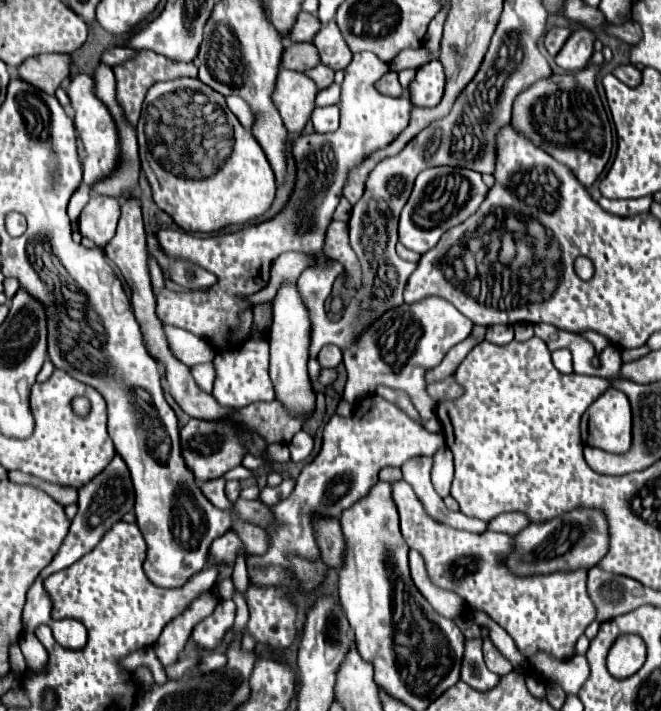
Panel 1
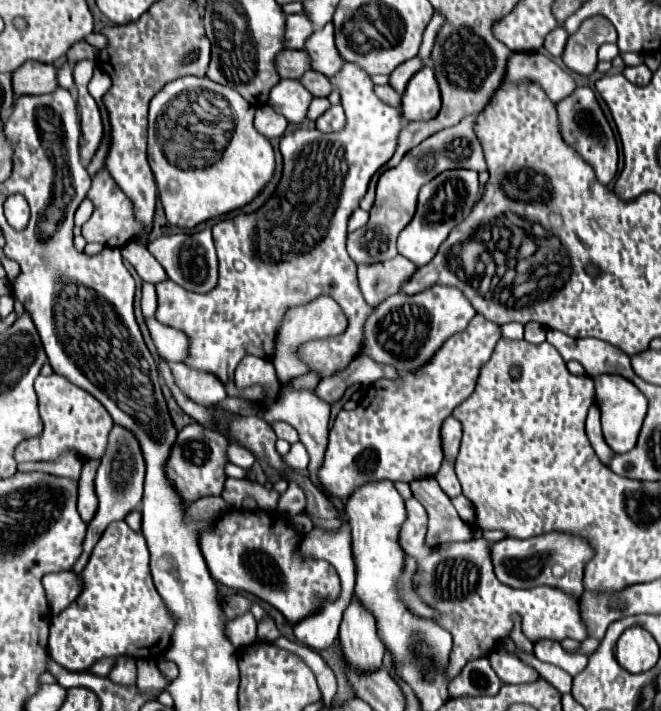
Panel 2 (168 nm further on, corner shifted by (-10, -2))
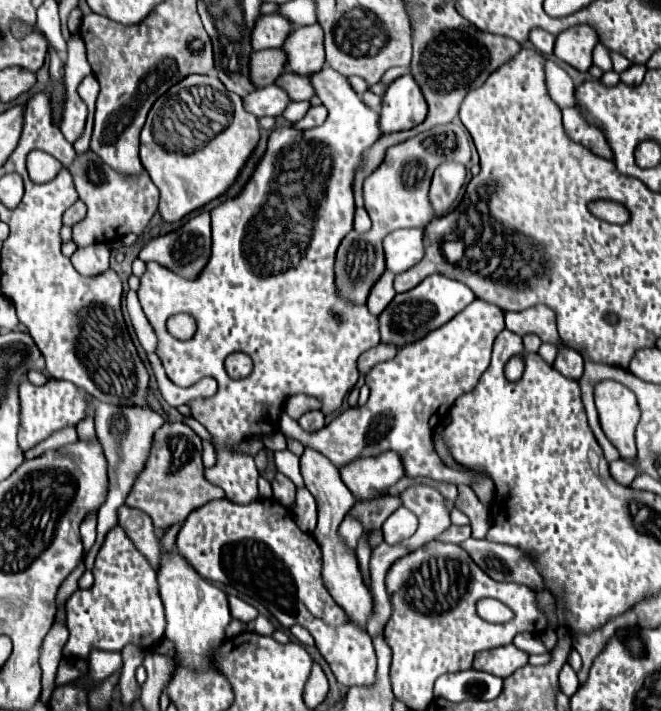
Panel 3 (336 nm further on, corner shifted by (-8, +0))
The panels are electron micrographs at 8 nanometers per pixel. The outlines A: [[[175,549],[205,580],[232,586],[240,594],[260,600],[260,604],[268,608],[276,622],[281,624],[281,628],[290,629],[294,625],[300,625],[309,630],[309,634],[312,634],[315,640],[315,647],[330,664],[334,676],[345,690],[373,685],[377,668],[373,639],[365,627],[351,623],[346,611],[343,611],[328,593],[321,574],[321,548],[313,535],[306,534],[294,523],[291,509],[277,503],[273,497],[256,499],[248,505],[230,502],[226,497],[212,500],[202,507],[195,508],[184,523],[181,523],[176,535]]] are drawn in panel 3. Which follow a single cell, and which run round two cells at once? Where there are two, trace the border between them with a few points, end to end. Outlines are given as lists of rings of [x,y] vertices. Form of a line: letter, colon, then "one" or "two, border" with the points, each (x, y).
A: one

